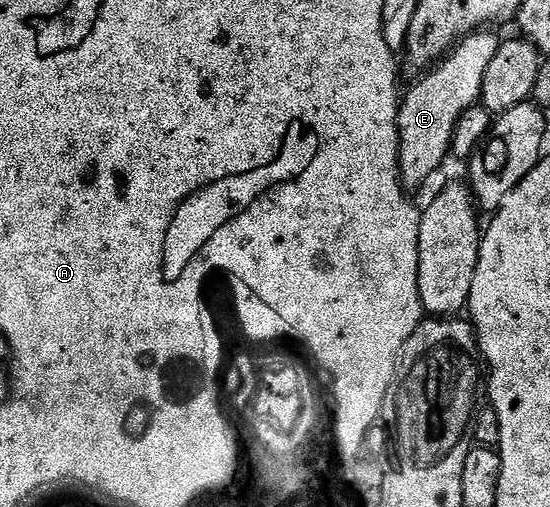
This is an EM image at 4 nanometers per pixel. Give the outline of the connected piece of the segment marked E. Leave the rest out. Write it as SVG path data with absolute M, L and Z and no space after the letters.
M481 29L473 31L471 35L461 39L439 63L431 69L423 72L420 79L412 88L403 92L400 101L400 112L396 118L398 125L398 137L400 138L400 181L405 188L420 187L440 166L444 158L449 158L452 150L452 137L462 113L466 109L477 106L480 103L482 93L482 81L486 81L486 69L490 69L490 61L494 61L494 53L498 53L502 39L495 35L495 30Z

